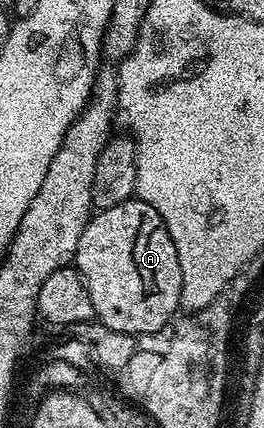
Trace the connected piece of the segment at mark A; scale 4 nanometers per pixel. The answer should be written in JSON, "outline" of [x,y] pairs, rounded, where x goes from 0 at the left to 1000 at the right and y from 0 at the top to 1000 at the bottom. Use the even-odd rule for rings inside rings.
{"outline":[[[504,460],[428,484],[367,491],[333,514],[311,563],[295,563],[280,621],[341,685],[352,738],[447,778],[504,787],[576,783],[621,762],[633,766],[655,752],[652,734],[686,724],[689,619],[674,619],[659,563],[644,563],[614,507],[598,507],[598,498],[534,465]]]}

